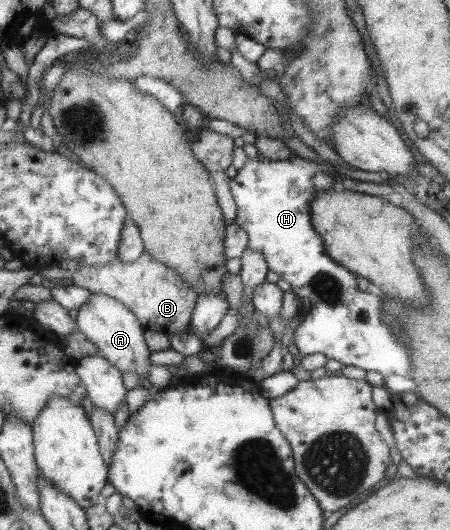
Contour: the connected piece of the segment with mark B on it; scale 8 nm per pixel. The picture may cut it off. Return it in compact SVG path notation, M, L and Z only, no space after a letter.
M147 253L141 254L135 262L123 262L117 258L109 262L107 266L83 266L79 263L75 270L64 270L59 266L52 266L39 271L37 273L48 280L71 279L74 285L85 288L91 293L105 294L109 298L115 298L117 302L125 304L131 310L145 329L166 335L183 333L182 330L191 320L198 298L193 288L181 280L177 271L157 262Z

